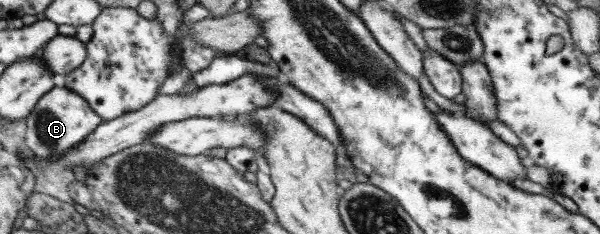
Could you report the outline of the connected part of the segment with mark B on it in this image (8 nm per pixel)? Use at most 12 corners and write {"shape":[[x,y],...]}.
{"shape":[[59,82],[26,118],[25,143],[47,160],[103,124]]}

